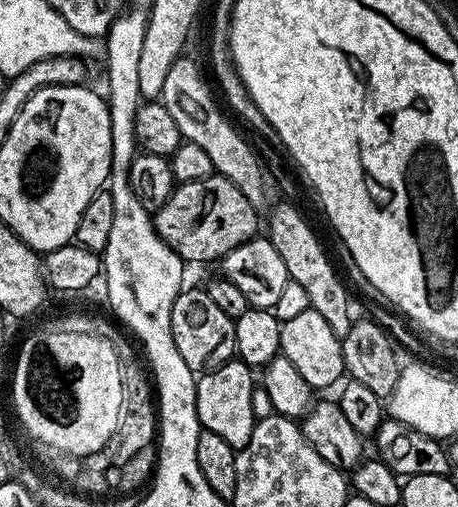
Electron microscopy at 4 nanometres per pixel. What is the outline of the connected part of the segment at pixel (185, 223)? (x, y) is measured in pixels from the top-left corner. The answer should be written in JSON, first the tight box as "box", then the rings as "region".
{"box":[153,175,259,262],"region":[[[211,175],[181,182],[153,214],[153,219],[160,239],[164,239],[164,243],[168,243],[168,247],[172,247],[172,251],[176,251],[183,262],[217,262],[256,236],[259,232],[258,213],[259,210],[248,203],[240,187],[233,185],[227,177]]]}

